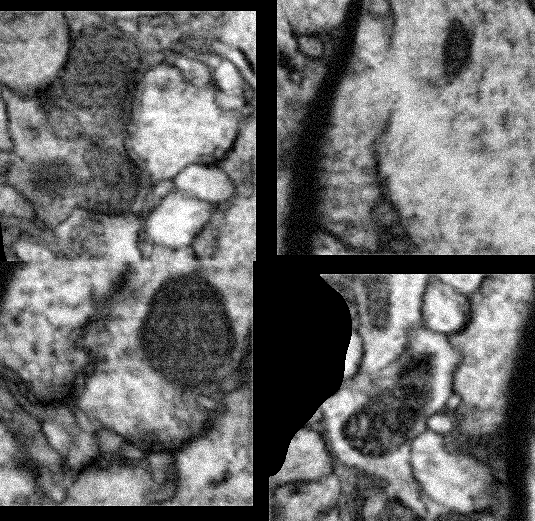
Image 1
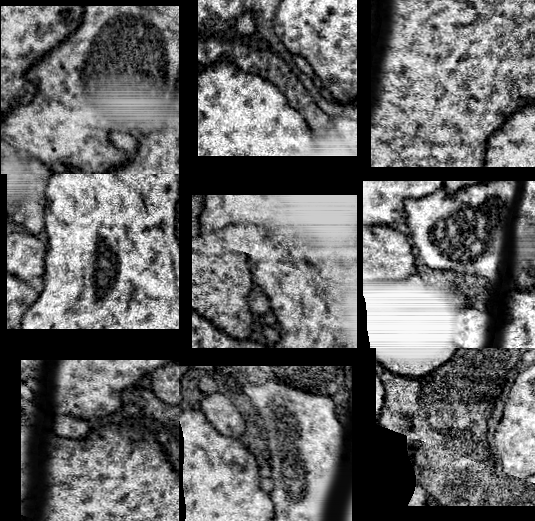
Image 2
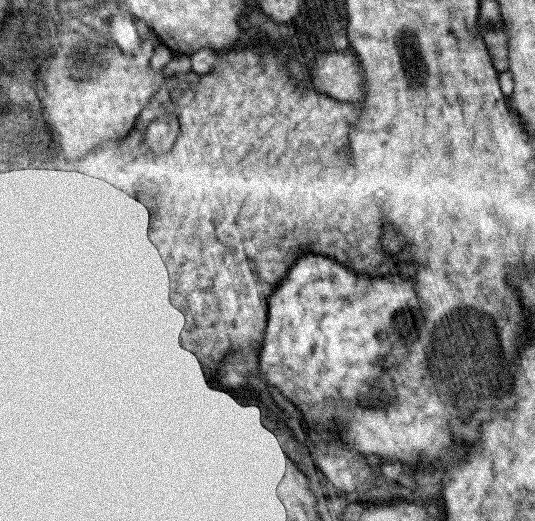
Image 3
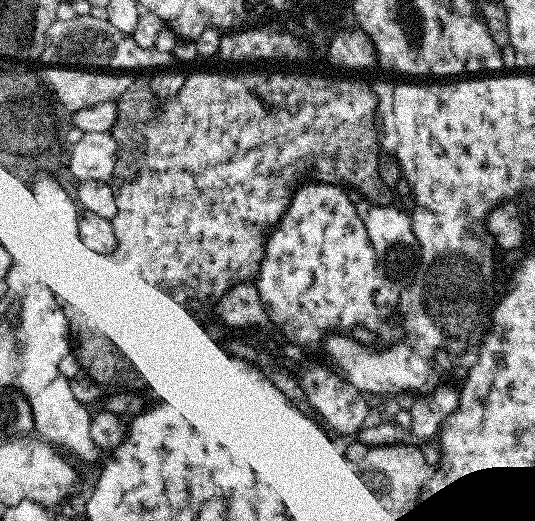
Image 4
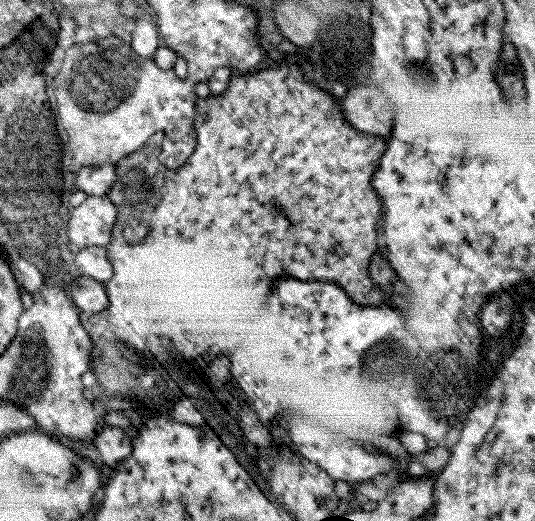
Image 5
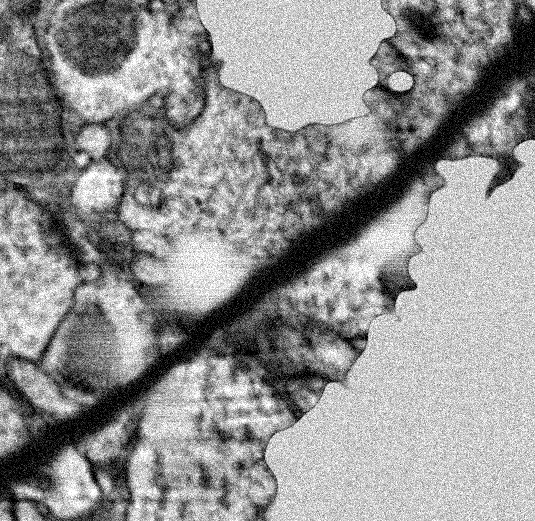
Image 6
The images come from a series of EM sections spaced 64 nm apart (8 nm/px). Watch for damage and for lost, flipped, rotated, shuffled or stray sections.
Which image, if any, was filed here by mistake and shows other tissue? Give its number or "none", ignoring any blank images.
none

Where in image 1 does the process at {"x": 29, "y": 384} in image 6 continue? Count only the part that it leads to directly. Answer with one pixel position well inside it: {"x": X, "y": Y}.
{"x": 372, "y": 419}

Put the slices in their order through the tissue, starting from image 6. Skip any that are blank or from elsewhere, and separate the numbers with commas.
6, 5, 4, 3, 2, 1

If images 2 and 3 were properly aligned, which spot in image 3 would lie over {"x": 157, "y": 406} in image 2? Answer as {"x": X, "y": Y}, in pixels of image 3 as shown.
{"x": 271, "y": 30}

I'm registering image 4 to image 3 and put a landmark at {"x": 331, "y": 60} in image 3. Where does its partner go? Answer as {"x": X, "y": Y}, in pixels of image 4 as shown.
{"x": 339, "y": 40}

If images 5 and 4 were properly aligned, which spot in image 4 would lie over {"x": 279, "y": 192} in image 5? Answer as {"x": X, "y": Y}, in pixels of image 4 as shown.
{"x": 282, "y": 95}

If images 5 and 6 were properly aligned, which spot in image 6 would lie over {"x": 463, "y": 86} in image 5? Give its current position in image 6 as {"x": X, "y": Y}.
{"x": 481, "y": 50}

